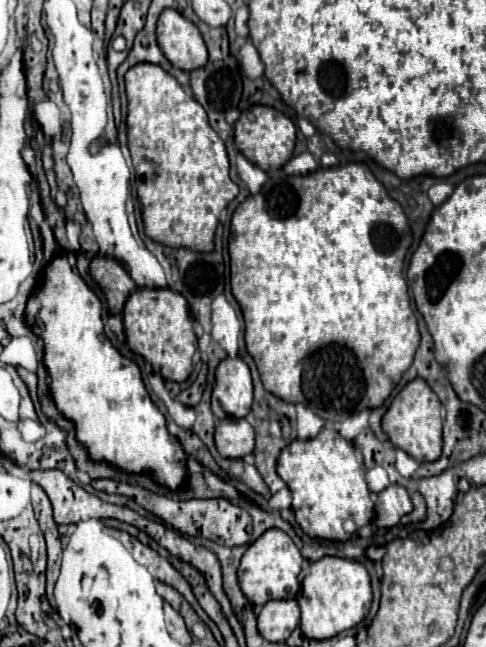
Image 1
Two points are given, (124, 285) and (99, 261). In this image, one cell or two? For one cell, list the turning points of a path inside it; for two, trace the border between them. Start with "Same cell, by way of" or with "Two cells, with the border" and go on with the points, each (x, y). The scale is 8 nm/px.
Same cell, by way of (112, 273)

